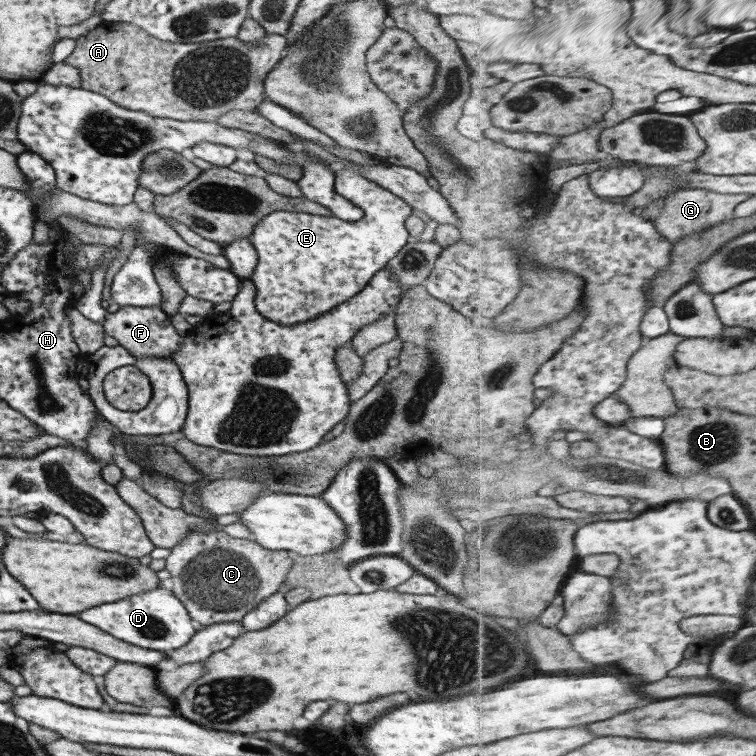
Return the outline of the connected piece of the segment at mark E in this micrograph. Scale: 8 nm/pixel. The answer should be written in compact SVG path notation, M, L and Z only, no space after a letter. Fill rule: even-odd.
M350 171L334 176L334 188L342 198L363 211L359 220L345 222L333 216L309 216L307 213L281 210L261 217L251 231L248 239L255 249L257 265L247 279L255 286L255 310L269 321L279 325L305 322L354 297L410 240L404 222L412 208L403 200Z

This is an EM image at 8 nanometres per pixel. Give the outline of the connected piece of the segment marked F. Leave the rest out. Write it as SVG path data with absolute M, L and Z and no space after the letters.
M122 306L116 312L105 314L102 324L106 336L114 338L135 358L169 358L181 346L183 337L170 325L170 316L160 306Z

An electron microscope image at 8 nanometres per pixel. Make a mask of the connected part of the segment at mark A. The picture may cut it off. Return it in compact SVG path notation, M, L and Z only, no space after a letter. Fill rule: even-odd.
M103 20L74 41L73 51L62 61L79 71L77 86L102 94L124 109L180 121L215 121L230 110L255 110L266 99L262 85L265 75L283 57L286 48L286 38L280 34L264 34L251 42L243 42L235 36L205 42L172 43L160 41L129 23Z

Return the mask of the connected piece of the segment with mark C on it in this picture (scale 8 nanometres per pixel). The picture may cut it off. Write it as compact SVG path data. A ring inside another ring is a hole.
M214 525L211 530L191 530L179 544L175 544L169 555L164 558L164 569L171 576L171 592L186 608L191 623L205 627L219 622L239 622L246 612L254 610L263 598L277 592L293 565L291 555L285 550L263 549L250 538L243 540L230 537Z

